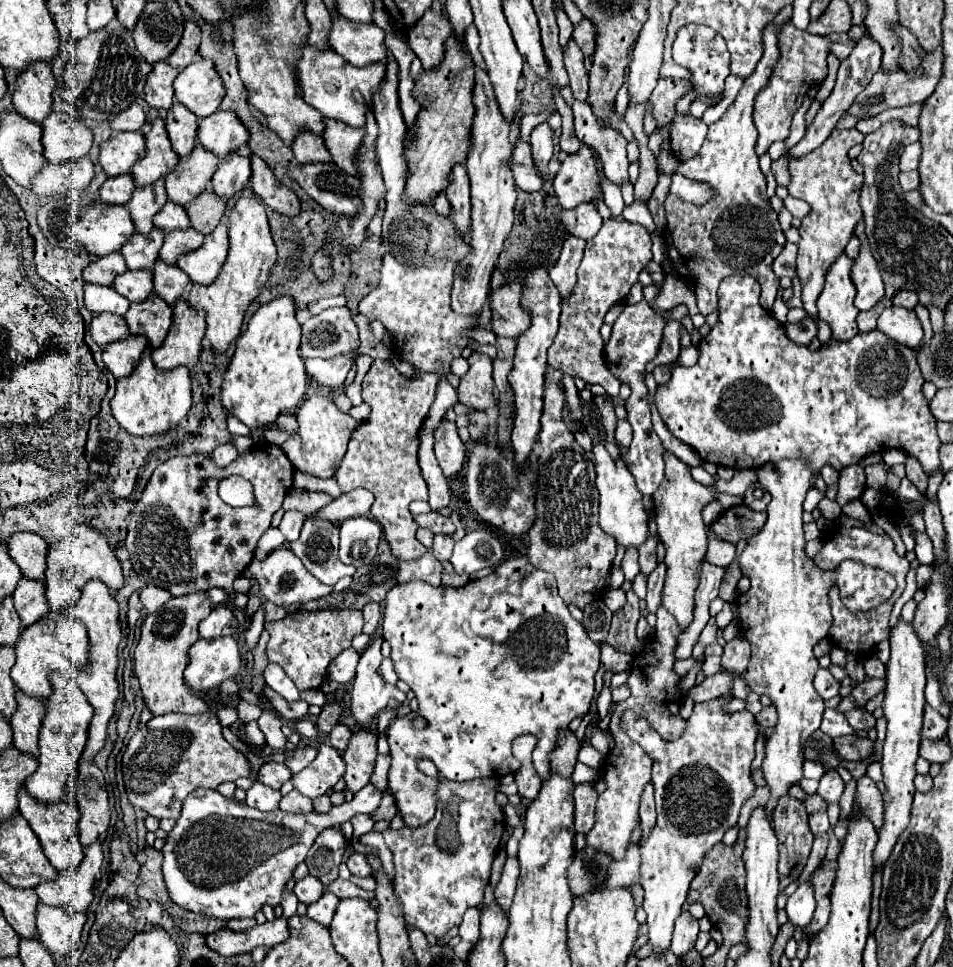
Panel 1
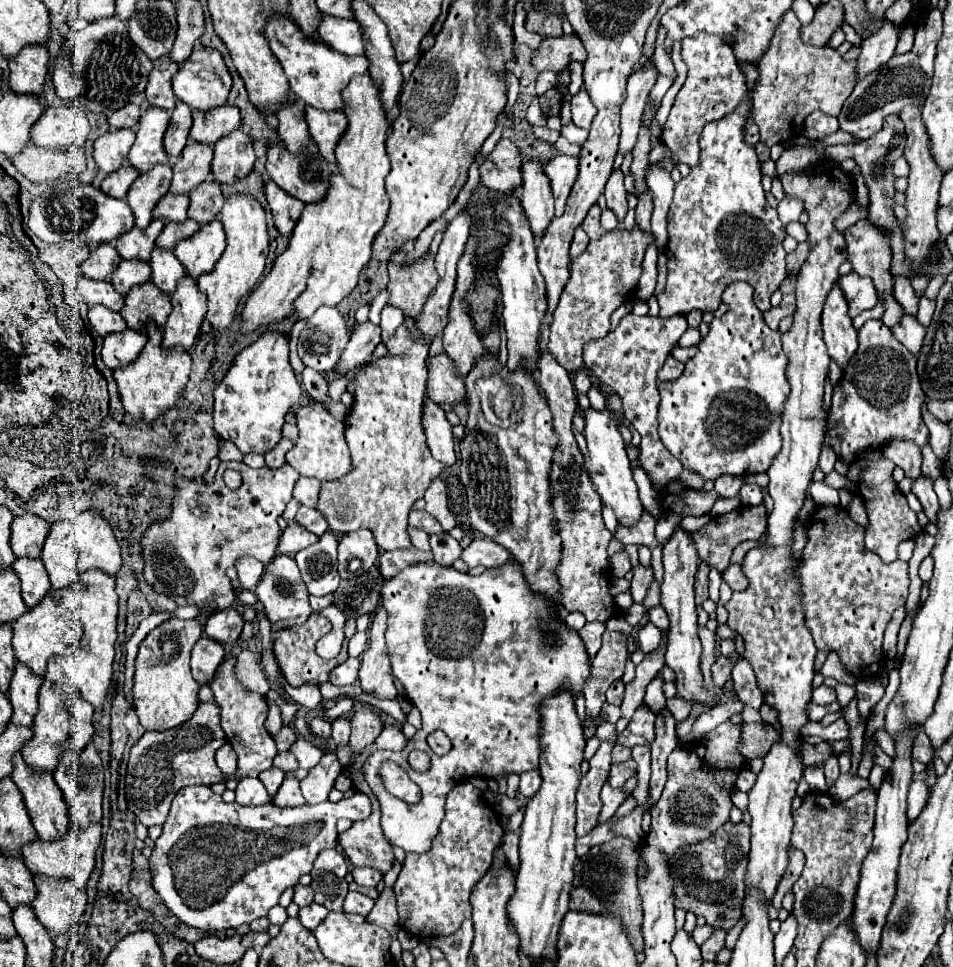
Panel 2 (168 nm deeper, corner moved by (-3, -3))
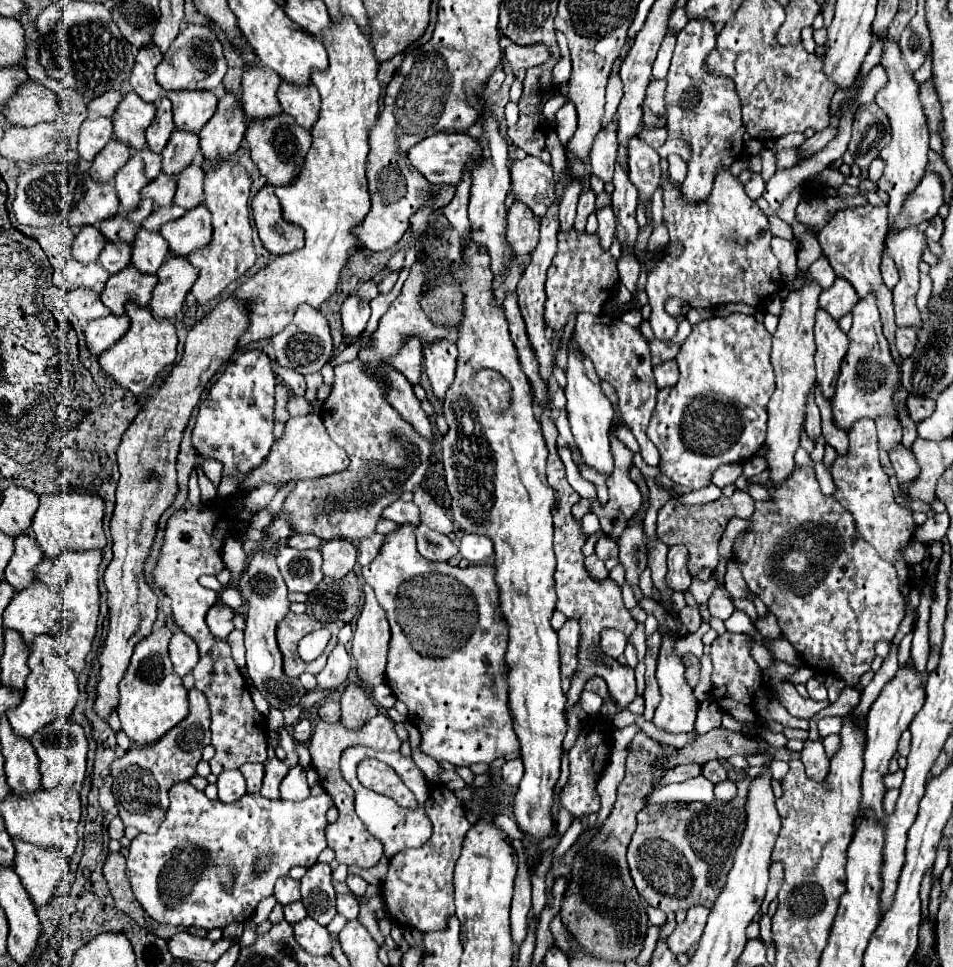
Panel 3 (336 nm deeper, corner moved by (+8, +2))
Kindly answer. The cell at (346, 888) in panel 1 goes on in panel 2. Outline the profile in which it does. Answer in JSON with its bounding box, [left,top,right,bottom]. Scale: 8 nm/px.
[344,891,374,917]

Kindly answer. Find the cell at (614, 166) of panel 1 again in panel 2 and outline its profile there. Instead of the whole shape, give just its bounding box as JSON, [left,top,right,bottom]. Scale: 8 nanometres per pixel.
[604,169,628,223]

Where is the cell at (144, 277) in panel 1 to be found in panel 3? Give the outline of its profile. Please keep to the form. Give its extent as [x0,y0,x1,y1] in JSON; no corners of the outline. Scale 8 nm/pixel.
[99,242,131,276]

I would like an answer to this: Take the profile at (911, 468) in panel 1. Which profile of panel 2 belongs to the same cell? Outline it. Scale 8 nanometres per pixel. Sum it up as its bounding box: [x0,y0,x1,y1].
[882,439,922,481]

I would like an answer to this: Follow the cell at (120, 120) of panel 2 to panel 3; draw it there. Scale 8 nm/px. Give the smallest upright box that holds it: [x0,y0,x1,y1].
[89,90,121,118]

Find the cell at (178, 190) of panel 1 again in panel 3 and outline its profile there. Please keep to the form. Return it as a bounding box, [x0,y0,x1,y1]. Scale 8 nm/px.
[161,130,199,176]

